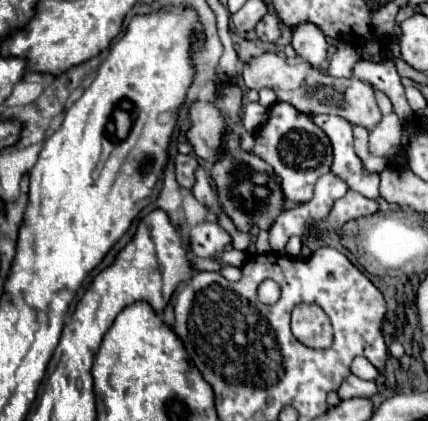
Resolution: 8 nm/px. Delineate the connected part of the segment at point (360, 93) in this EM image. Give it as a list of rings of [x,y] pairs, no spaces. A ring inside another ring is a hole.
[[[262,53],[258,57],[252,57],[248,63],[244,63],[242,71],[244,85],[248,89],[264,89],[270,87],[278,101],[286,101],[308,115],[328,113],[328,115],[340,115],[348,119],[352,125],[364,125],[366,129],[372,129],[380,121],[380,109],[376,105],[374,91],[368,83],[360,79],[338,79],[332,77],[316,67],[312,67],[308,61],[300,59],[298,63],[288,63],[280,53]]]

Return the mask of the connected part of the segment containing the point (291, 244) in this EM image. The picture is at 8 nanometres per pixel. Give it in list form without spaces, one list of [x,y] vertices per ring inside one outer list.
[[[292,236],[283,250],[283,255],[289,258],[299,257],[302,246],[303,242],[301,238],[298,236]]]

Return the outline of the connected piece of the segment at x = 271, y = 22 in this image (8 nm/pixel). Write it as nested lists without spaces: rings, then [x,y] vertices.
[[[268,13],[266,17],[260,19],[260,23],[256,25],[256,35],[260,41],[266,41],[266,43],[276,43],[282,35],[280,31],[280,21],[274,13]]]

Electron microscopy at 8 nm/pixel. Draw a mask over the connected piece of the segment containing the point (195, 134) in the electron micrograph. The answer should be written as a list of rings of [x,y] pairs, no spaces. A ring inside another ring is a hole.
[[[196,99],[188,107],[188,119],[190,129],[186,131],[186,139],[192,145],[194,153],[206,163],[216,161],[220,151],[220,137],[226,129],[224,117],[212,103]]]

